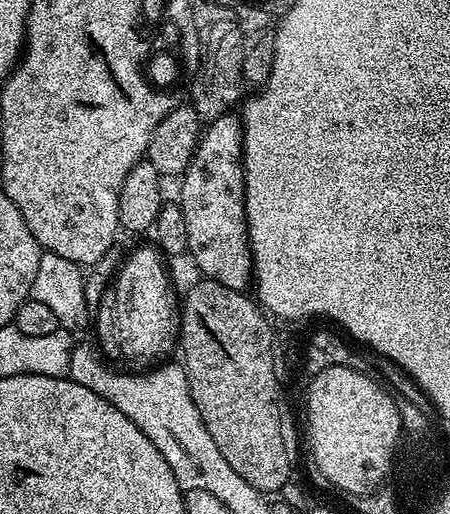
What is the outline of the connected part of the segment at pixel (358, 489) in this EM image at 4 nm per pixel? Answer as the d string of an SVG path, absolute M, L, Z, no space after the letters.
M345 365L329 366L312 375L309 382L307 436L311 439L311 456L333 487L363 498L363 488L371 488L374 480L387 472L387 455L400 447L403 428L396 397L390 396L371 374Z

